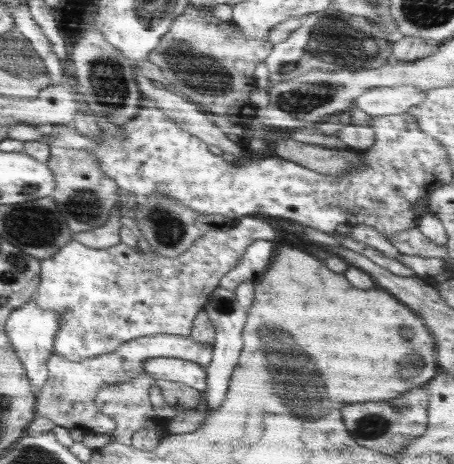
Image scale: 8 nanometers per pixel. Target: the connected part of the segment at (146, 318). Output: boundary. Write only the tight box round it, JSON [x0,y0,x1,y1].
[33,216,276,361]

